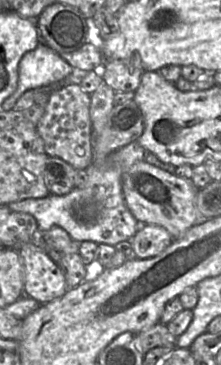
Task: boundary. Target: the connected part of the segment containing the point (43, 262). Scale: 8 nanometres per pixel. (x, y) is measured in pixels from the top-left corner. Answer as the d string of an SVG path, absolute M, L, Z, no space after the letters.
M31 242L18 250L24 268L23 296L46 304L62 297L68 287L60 266Z

